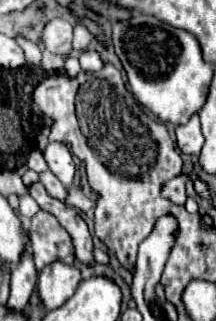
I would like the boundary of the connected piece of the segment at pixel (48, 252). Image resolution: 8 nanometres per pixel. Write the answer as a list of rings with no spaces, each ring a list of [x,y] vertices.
[[[46,211],[36,213],[30,221],[28,237],[30,237],[30,249],[38,271],[48,263],[64,261],[68,257],[70,257],[68,263],[74,263],[72,239],[52,213]]]

